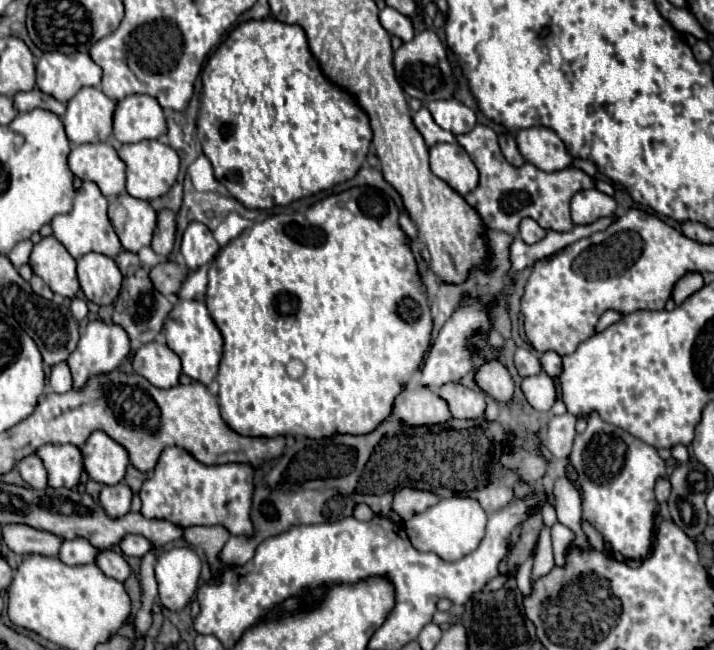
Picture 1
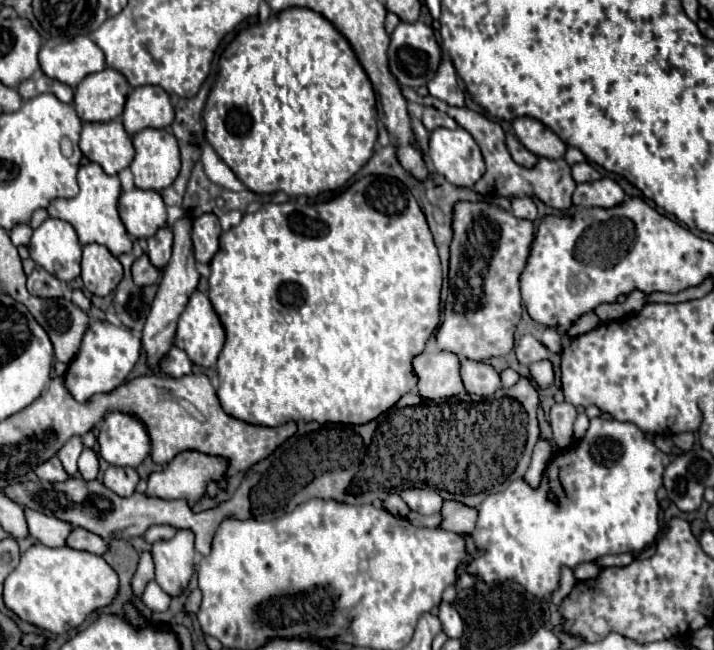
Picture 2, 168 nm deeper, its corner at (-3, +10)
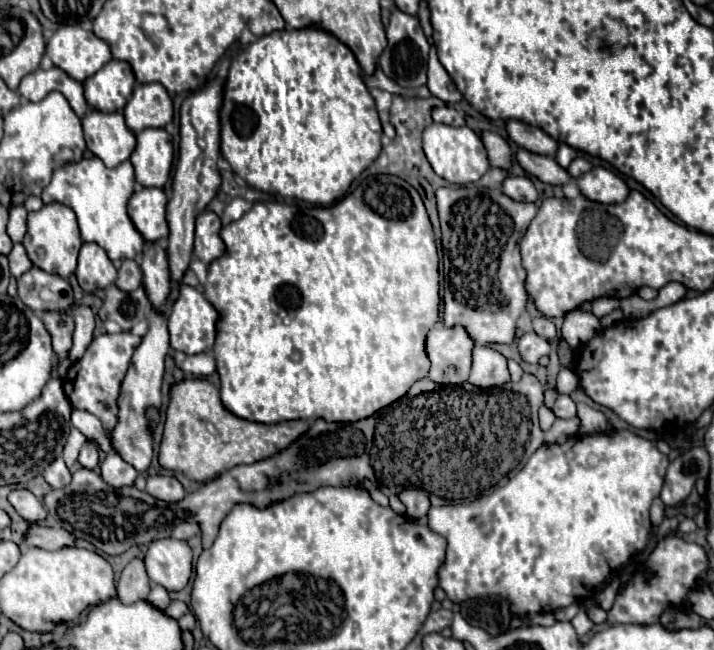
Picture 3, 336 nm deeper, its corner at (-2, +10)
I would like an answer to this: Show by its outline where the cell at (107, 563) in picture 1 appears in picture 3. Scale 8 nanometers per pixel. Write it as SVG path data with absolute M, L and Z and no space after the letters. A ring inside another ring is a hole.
M30 524L30 530L26 534L26 544L38 546L38 548L44 548L44 550L60 550L60 548L66 548L66 546L74 546L76 540L70 532L66 532L62 528Z

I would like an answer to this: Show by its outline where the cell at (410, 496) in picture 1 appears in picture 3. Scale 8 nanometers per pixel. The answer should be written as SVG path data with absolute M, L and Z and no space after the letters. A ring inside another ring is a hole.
M402 490L400 500L406 506L406 516L412 520L426 516L430 510L430 500L424 490Z

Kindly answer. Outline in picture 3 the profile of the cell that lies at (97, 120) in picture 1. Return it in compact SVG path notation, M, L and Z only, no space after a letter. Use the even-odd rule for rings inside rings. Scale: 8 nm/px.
M110 60L84 82L86 104L102 112L122 112L132 96L136 78L126 62Z

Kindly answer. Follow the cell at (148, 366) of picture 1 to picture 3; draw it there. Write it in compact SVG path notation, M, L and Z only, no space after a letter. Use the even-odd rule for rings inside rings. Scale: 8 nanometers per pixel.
M172 352L174 364L176 368L180 368L184 374L196 376L196 378L204 378L208 374L212 374L216 370L216 362L210 354L196 354L196 356L188 356L182 352Z

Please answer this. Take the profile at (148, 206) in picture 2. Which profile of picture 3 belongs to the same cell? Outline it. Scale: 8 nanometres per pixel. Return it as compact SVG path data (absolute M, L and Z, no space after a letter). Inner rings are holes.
M142 188L128 202L128 216L146 242L156 242L168 236L166 224L166 194L160 188Z

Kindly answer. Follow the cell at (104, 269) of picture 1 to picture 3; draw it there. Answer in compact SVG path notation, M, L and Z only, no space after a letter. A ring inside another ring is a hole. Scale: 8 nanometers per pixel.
M84 244L82 246L80 256L78 256L76 278L78 278L78 284L86 292L102 290L102 288L114 284L116 276L118 276L118 272L116 272L112 260L98 244Z

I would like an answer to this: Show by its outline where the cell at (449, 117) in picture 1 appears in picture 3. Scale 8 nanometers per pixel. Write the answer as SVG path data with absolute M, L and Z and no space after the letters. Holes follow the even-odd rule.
M433 44L430 49L430 66L428 66L428 88L432 96L440 98L446 104L456 104L462 100L462 94L458 92L456 84L444 70L444 66L438 62L436 46Z

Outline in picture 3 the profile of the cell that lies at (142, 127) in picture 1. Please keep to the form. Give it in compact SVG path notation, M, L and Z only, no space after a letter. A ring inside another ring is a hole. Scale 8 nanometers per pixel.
M138 84L124 108L126 126L132 132L144 128L164 128L172 120L172 100L162 84Z

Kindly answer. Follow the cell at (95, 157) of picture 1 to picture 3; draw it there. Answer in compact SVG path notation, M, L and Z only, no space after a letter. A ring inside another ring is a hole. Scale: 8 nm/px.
M92 110L82 118L82 128L88 150L98 156L106 168L122 164L136 148L136 138L118 112L106 114Z

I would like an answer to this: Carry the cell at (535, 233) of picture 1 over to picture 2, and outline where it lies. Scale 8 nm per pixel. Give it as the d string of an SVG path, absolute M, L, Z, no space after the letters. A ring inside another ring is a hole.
M529 196L511 198L511 212L517 218L527 218L527 220L535 220L537 218L537 206Z

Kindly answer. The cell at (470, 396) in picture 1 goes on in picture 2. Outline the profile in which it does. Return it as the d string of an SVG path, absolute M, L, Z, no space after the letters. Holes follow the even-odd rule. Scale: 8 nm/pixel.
M463 358L461 370L463 370L463 384L469 394L491 396L495 390L501 388L501 376L491 364Z

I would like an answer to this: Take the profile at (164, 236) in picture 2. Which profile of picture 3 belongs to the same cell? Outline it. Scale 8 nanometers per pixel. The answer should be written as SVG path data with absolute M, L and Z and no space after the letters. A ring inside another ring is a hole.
M150 242L146 246L140 266L148 298L160 312L164 312L166 298L170 294L170 274L168 274L168 254L160 246L160 242Z

